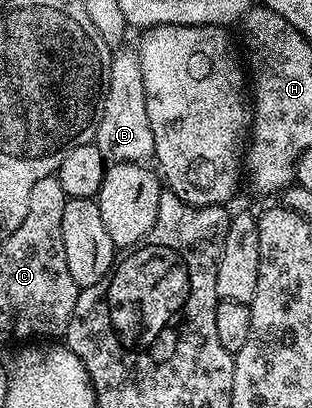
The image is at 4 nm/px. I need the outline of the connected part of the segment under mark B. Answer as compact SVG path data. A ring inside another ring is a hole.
M118 50L110 58L105 104L95 140L106 164L145 163L154 158L155 137L151 133L151 121L147 121L147 101L143 89L141 57L136 50L125 50Z

